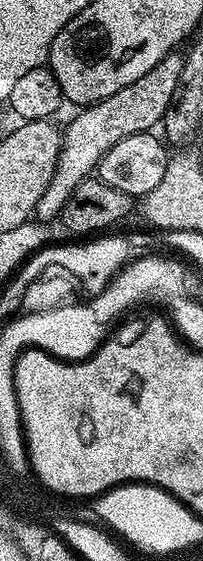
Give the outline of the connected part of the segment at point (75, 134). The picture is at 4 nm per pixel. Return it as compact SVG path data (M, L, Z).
M173 51L158 63L142 79L130 83L130 87L122 87L122 91L114 91L101 101L81 108L80 113L68 126L63 126L60 139L60 154L56 157L56 170L46 187L42 191L42 199L38 199L35 216L48 221L59 218L62 207L74 195L78 183L82 183L97 172L102 155L114 147L114 143L122 143L122 139L130 139L130 135L147 133L155 130L156 124L165 120L165 114L173 108L174 98L180 87L180 76L184 66L185 54Z

